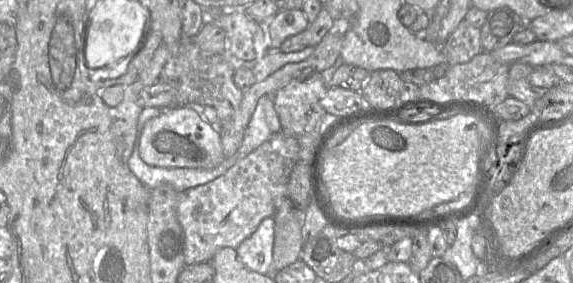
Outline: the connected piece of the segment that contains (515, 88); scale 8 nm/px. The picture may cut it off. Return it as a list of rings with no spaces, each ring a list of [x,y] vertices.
[[[514,63],[509,66],[508,73],[508,94],[532,107],[542,98],[548,89],[530,85],[528,77],[534,68],[526,63]]]

